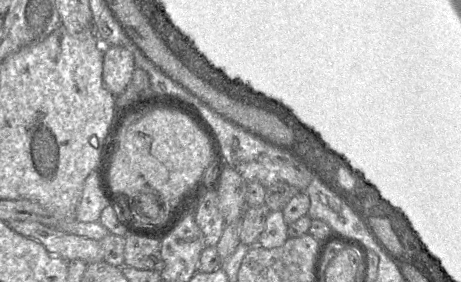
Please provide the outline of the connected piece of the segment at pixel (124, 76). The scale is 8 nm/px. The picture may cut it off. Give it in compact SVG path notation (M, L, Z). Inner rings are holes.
M104 47L102 79L114 95L120 95L135 70L133 54L125 47Z

